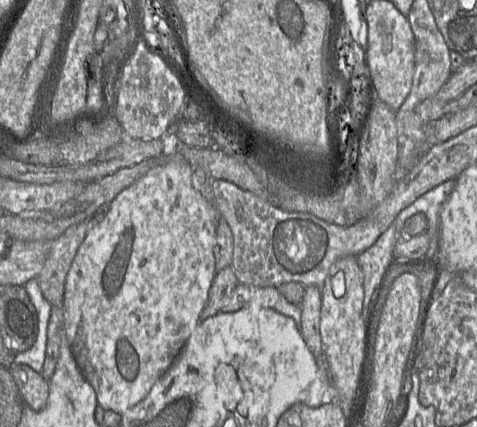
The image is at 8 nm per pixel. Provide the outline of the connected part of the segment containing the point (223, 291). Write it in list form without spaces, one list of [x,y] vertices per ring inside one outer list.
[[[230,266],[216,272],[209,289],[207,303],[200,313],[200,321],[218,314],[230,299],[238,283],[234,270]]]

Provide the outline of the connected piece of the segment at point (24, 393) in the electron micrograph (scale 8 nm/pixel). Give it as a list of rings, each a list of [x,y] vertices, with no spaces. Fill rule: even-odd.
[[[12,364],[8,369],[15,381],[24,405],[42,411],[49,398],[49,383],[41,373],[24,364]]]

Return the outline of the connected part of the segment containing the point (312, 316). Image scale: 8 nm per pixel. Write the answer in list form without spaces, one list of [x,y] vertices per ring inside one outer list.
[[[305,286],[301,303],[300,331],[310,351],[317,358],[322,357],[320,334],[321,293],[316,286]]]

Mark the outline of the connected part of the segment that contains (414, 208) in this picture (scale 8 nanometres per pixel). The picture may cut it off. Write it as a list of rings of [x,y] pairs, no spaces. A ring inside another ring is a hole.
[[[449,179],[436,187],[432,188],[422,196],[417,198],[412,204],[404,208],[396,216],[393,224],[400,233],[408,218],[417,214],[424,213],[427,217],[426,233],[438,238],[440,228],[440,210],[455,187],[455,179]]]

